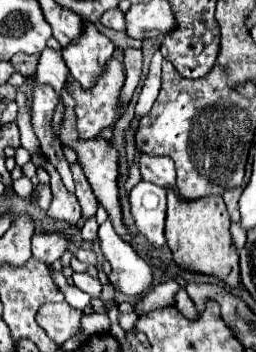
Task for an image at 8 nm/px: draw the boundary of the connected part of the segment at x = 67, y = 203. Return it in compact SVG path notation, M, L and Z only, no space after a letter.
M37 153L31 155L31 161L33 161L37 167L47 169L47 173L51 175L53 203L51 203L51 207L47 209L47 215L49 215L49 217L55 217L55 219L65 219L65 221L69 221L69 223L77 223L79 217L81 217L81 207L79 207L79 203L77 203L77 197L71 195L71 193L63 187L59 173L53 169L53 165L51 165L49 161L43 161Z

